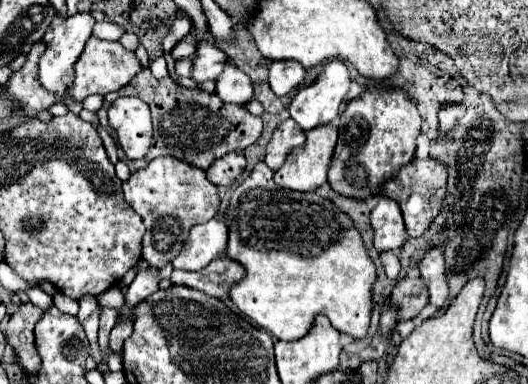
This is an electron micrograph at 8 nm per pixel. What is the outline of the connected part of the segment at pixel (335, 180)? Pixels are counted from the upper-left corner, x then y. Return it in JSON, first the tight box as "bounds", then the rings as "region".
{"bounds":[328,93,422,199],"region":[[[364,93],[358,99],[350,101],[340,117],[340,141],[336,145],[336,157],[332,159],[332,169],[328,171],[328,185],[346,197],[368,199],[382,193],[382,185],[396,177],[396,173],[408,165],[414,157],[414,141],[420,135],[422,117],[414,103],[410,103],[402,93]]]}

